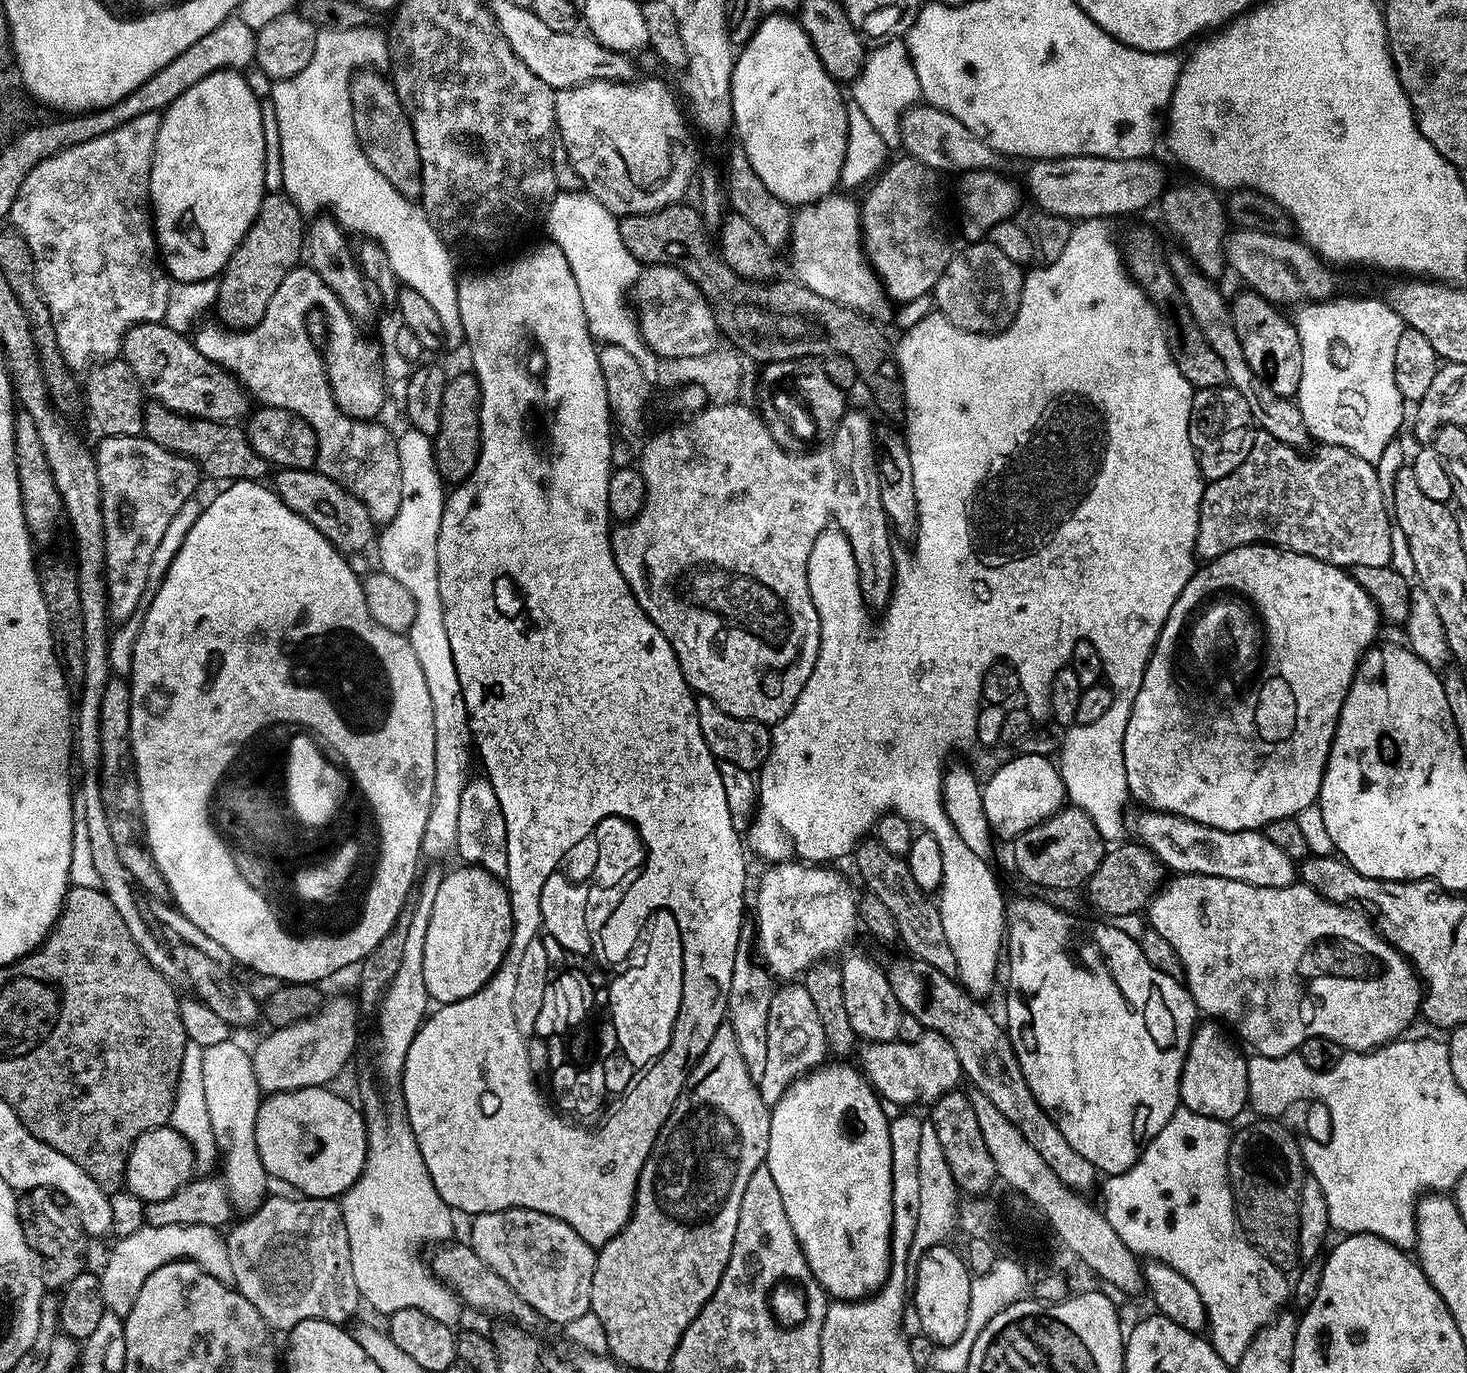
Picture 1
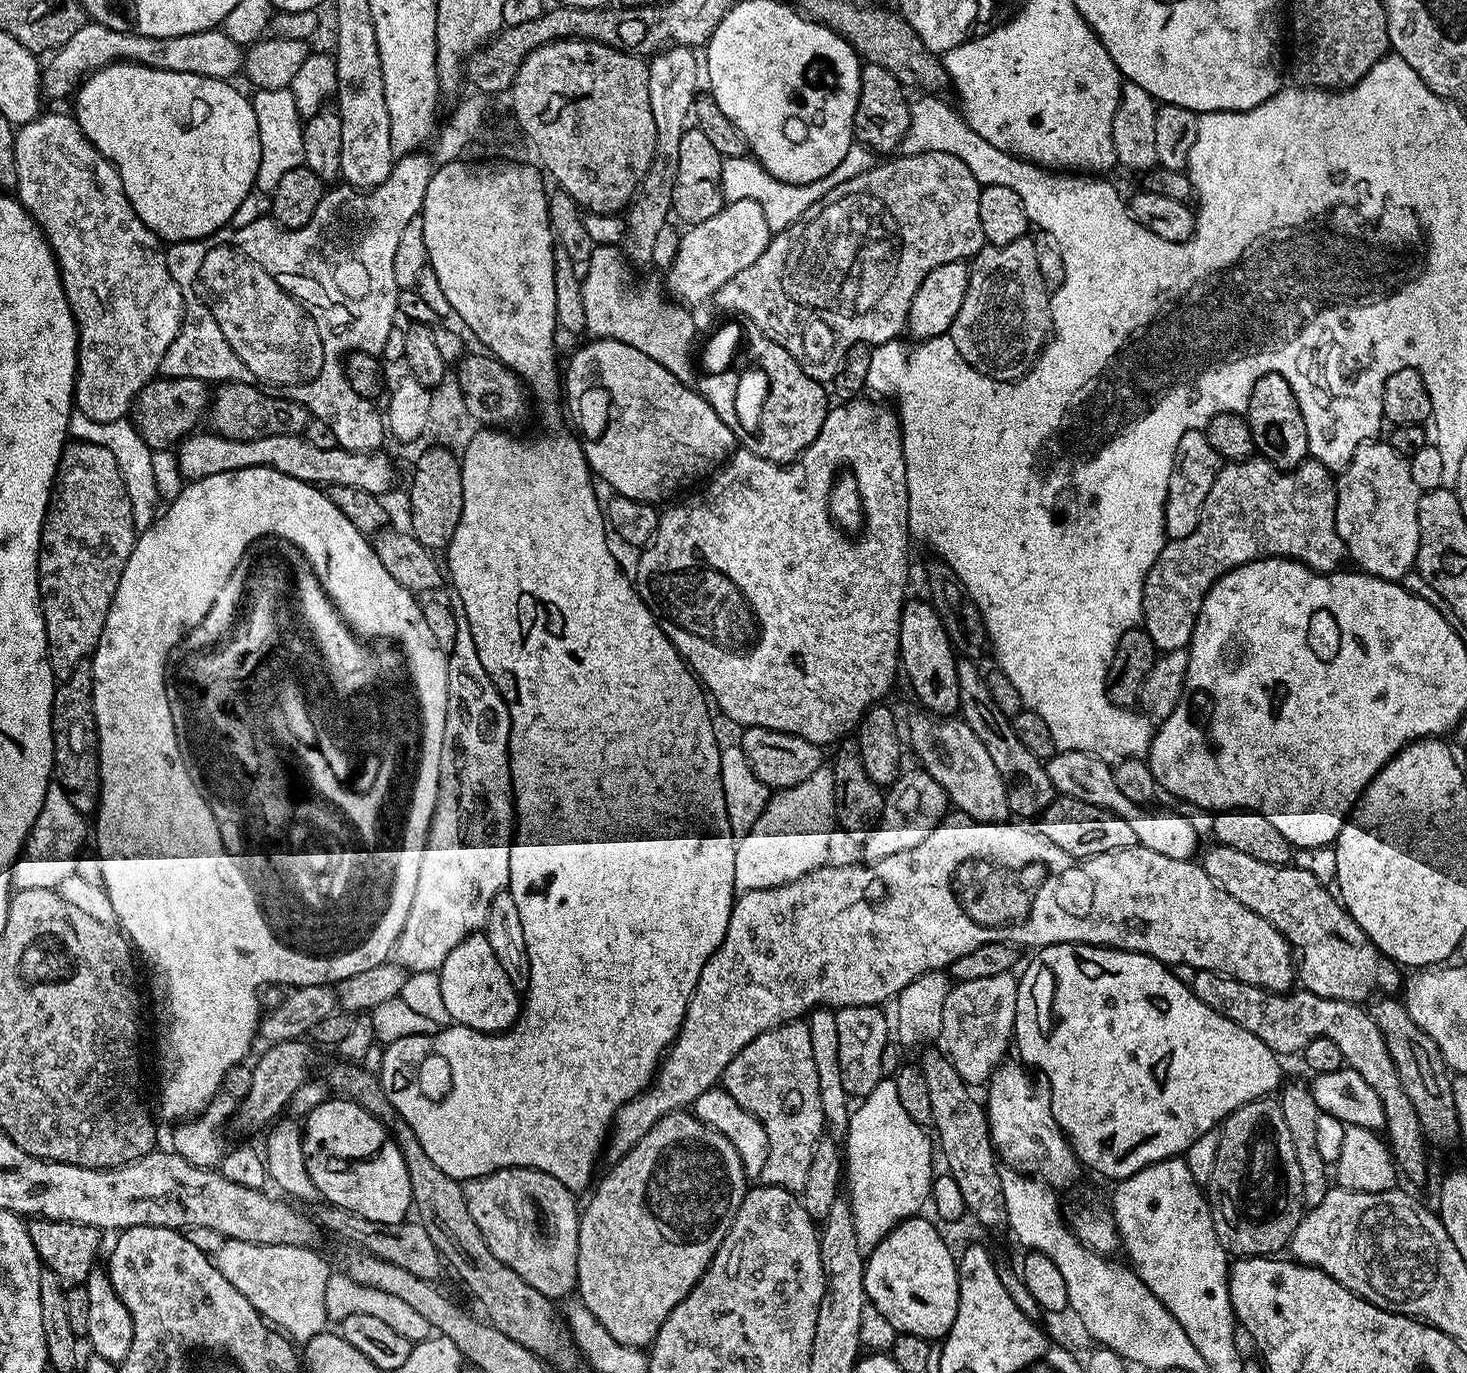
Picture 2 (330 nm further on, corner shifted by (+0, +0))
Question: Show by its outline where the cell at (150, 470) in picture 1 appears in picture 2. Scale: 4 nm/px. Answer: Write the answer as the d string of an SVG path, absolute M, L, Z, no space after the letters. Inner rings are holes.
M85 440L65 444L56 480L52 484L52 497L44 515L40 560L36 563L40 577L40 606L44 610L48 635L48 661L52 663L52 675L57 681L70 678L73 668L85 663L95 652L102 626L106 626L110 602L114 602L122 570L134 550L137 535L134 514L130 514L130 494L126 494L126 482L122 482L114 454L110 454L106 446Z

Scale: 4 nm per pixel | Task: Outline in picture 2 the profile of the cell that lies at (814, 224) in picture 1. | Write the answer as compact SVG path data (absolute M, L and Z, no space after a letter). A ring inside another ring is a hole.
M753 200L727 201L714 218L691 225L687 231L668 268L668 288L666 286L667 295L683 306L711 301L716 292L734 278L734 274L746 270L746 266L754 266L754 261L762 258L762 250L766 250L774 235L762 206Z

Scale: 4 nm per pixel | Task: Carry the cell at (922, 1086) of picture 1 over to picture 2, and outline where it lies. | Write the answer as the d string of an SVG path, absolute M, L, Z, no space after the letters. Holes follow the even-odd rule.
M1012 972L998 974L994 978L962 980L946 998L939 1039L944 1040L942 1048L948 1061L969 1086L987 1085L1005 1059L1004 1051L1010 1048L1016 1026L1017 983Z

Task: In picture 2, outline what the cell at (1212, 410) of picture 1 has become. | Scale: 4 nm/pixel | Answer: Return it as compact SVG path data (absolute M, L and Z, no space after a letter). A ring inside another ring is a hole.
M1203 431L1182 434L1174 466L1170 470L1168 493L1163 507L1164 534L1168 540L1186 538L1186 534L1194 534L1200 521L1202 506L1206 502L1206 494L1210 494L1210 486L1214 486L1214 478L1218 478L1221 467L1221 456L1210 446Z

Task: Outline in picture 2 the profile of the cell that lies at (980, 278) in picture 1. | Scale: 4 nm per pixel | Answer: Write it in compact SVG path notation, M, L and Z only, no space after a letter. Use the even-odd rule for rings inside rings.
M1031 235L1010 242L1006 246L988 244L971 261L966 298L962 298L962 310L954 318L950 333L958 354L974 370L995 380L1015 382L1023 378L1034 365L1050 339L1052 330L1052 306L1050 289L1042 282L1042 270L1038 270L1038 250Z

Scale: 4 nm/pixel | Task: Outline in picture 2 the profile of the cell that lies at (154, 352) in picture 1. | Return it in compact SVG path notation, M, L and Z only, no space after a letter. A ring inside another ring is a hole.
M224 382L215 389L214 399L206 413L206 424L211 431L222 438L235 440L253 440L270 438L270 434L290 434L299 436L306 430L310 413L306 406L293 400L284 400L281 396L272 396L253 384Z

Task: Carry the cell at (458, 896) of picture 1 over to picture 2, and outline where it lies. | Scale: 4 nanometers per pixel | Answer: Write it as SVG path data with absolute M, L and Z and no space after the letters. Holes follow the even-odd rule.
M473 934L458 942L458 946L454 946L450 954L446 954L446 962L439 973L442 982L442 998L446 1002L448 1018L453 1025L473 1028L479 1032L507 1032L516 1023L522 1007L521 993L516 991L510 978L506 978L506 970L502 970L498 958L494 958L494 949L482 934Z

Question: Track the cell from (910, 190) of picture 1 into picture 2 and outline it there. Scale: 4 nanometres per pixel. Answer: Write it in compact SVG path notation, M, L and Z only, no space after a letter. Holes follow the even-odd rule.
M919 152L913 156L901 155L900 160L888 158L885 164L877 163L875 167L866 170L865 173L858 174L857 177L850 178L843 182L821 198L814 202L804 211L800 219L794 221L789 228L784 228L773 235L772 240L762 250L762 258L754 261L754 266L746 266L726 286L722 286L715 294L714 304L717 304L724 312L733 312L733 317L741 318L745 316L749 320L748 324L757 328L764 338L773 340L790 353L812 379L821 382L830 382L838 374L842 366L842 358L846 350L855 344L866 344L875 346L885 344L888 340L896 340L899 332L903 333L908 326L908 315L910 314L910 302L914 302L914 296L918 294L918 288L922 286L922 280L934 266L942 266L946 262L955 260L967 261L975 258L981 248L985 247L986 241L982 234L982 218L978 218L978 198L980 197L981 185L970 174L970 169L966 167L966 162L958 162L954 154L938 154L937 152Z

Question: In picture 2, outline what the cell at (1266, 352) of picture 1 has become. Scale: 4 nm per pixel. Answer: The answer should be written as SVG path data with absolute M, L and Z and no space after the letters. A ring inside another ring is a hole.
M1271 372L1254 382L1246 421L1253 434L1255 451L1281 472L1291 472L1309 459L1306 422L1300 413L1298 398L1282 374Z

